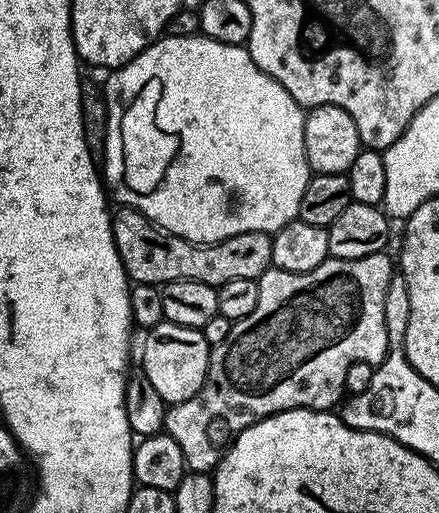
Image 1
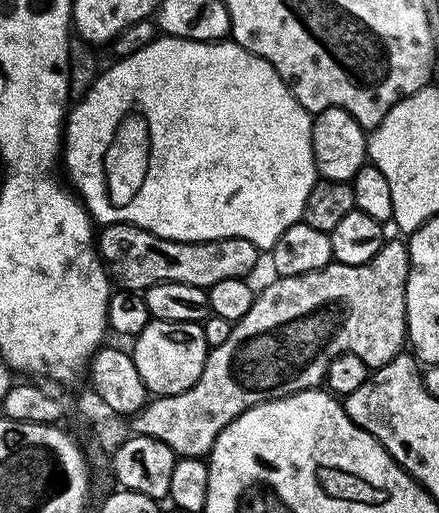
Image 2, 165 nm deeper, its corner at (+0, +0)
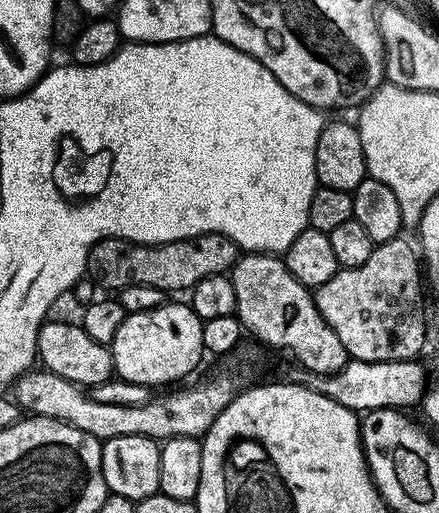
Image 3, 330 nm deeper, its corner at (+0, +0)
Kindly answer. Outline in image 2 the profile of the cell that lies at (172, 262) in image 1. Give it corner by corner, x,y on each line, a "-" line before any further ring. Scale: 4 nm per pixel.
133,224
103,225
98,232
98,251
109,277
121,289
138,293
162,282
182,282
207,290
214,282
223,282
226,278
243,280
251,277
262,256
261,249
256,248
254,242
246,242
246,238
178,242
158,238
158,234
150,234
150,230

